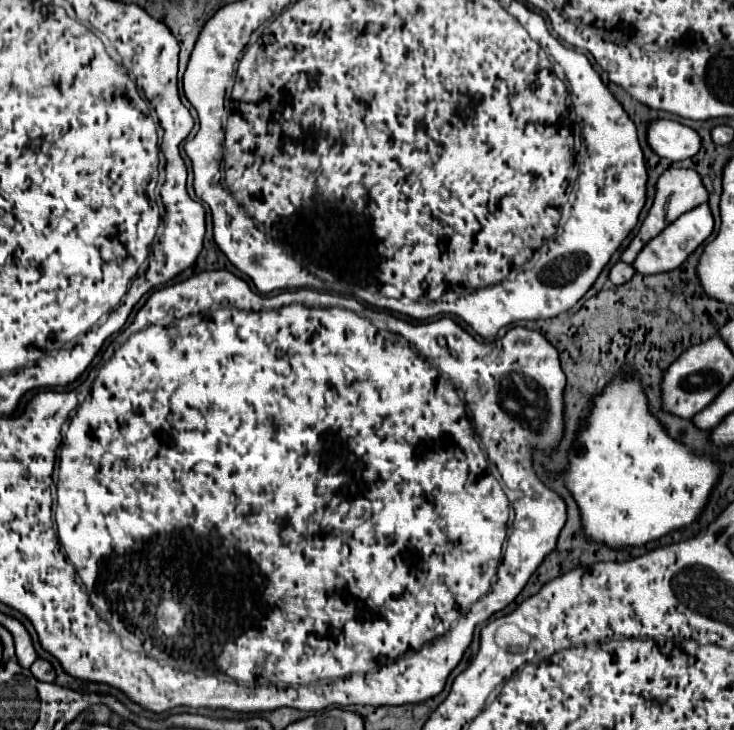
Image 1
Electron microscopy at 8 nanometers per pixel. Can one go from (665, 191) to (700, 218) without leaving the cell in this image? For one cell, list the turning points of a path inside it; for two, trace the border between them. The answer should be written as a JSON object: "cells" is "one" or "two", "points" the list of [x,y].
{"cells":"two","points":[[646,245],[650,242],[650,239],[654,239],[656,235],[661,234],[676,219],[681,218],[688,211],[693,211],[700,205],[707,203]]}

